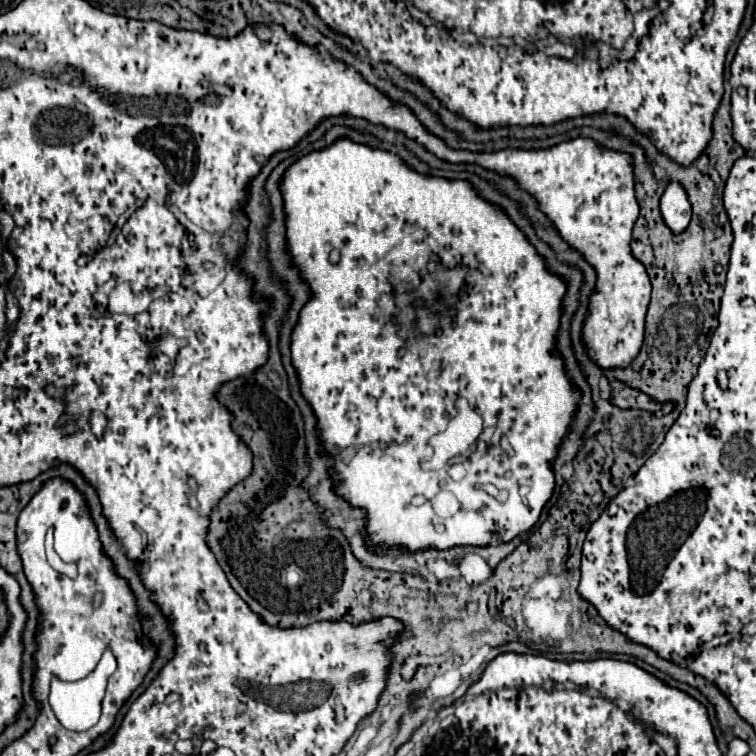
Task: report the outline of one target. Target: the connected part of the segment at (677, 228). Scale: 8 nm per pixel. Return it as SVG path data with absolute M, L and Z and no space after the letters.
M669 182L661 196L661 214L665 224L677 234L689 226L691 202L685 188L679 182Z

